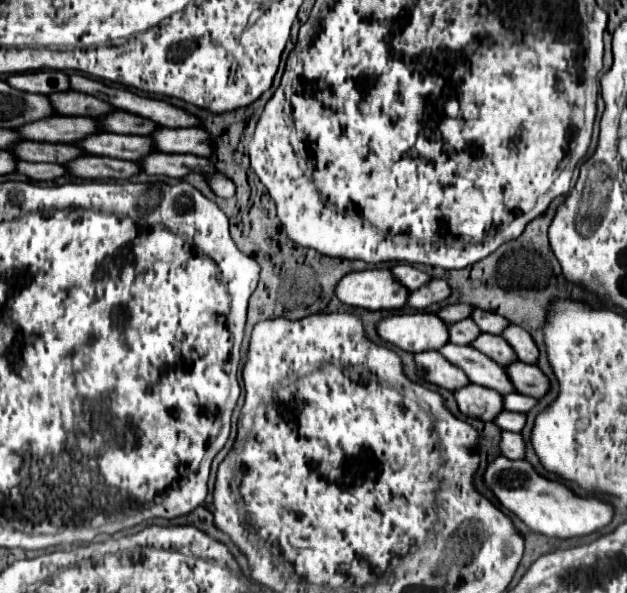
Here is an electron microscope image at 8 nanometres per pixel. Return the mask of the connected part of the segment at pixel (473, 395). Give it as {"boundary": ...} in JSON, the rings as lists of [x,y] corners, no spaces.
{"boundary":[[[468,384],[454,392],[458,408],[462,414],[470,418],[478,418],[482,422],[492,422],[504,410],[504,398],[490,388]]]}

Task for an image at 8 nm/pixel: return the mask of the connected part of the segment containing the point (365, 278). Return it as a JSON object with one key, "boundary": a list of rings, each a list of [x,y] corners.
{"boundary":[[[390,270],[350,272],[336,286],[336,296],[354,308],[366,310],[400,310],[408,300],[410,290],[394,280]]]}

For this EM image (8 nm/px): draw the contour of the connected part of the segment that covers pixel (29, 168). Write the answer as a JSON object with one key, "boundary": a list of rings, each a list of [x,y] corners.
{"boundary":[[[20,160],[16,170],[36,182],[52,182],[60,176],[68,176],[68,168],[60,166],[60,164],[32,164],[32,162]]]}

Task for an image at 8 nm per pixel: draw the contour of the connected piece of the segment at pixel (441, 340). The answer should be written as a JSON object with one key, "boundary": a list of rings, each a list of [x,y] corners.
{"boundary":[[[394,314],[378,322],[382,340],[408,352],[440,350],[448,344],[448,324],[436,314]]]}

